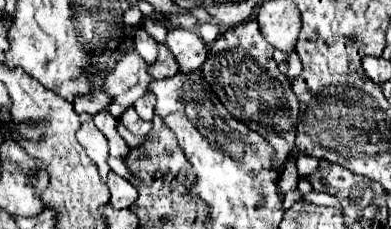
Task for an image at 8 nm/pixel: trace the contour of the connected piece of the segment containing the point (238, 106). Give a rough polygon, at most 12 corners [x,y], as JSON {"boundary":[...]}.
{"boundary":[[256,19],[210,45],[202,73],[284,163],[298,103]]}

